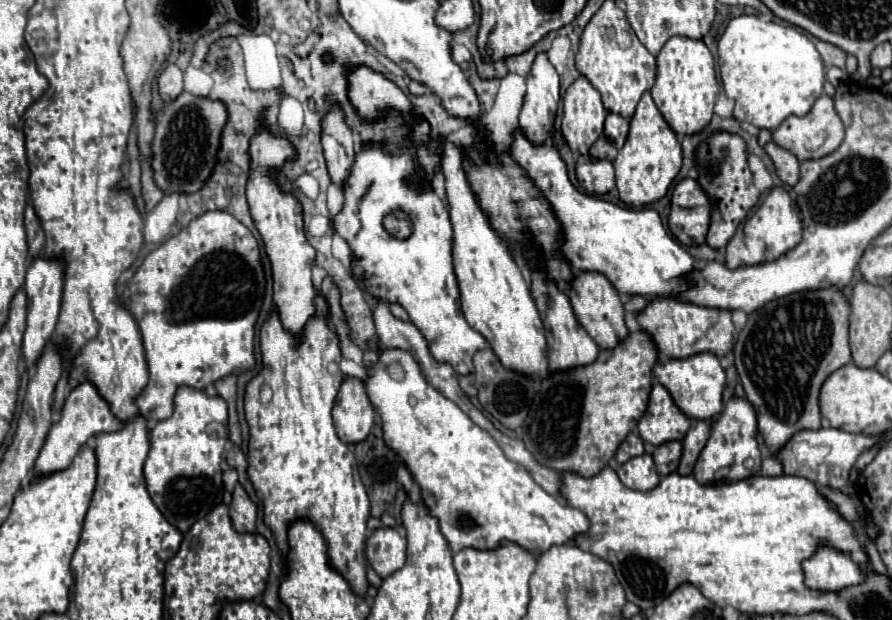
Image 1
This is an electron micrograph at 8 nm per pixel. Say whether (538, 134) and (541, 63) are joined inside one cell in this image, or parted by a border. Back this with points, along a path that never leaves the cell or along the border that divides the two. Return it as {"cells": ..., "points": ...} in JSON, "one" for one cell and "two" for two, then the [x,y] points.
{"cells":"one","points":[[538,118]]}

